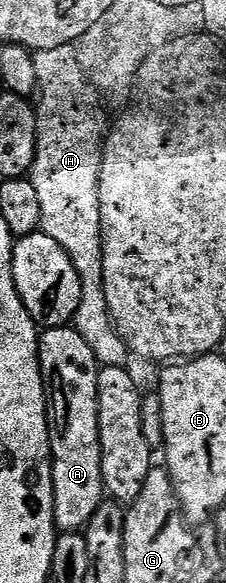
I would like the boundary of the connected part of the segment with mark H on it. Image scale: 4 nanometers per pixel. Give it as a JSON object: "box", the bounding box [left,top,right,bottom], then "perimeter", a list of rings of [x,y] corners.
{"box":[28,45,132,366],"perimeter":[[[73,45],[54,48],[52,51],[34,51],[34,63],[36,64],[36,80],[38,81],[37,97],[42,97],[36,102],[38,111],[38,143],[36,144],[36,156],[34,163],[28,175],[30,182],[36,188],[36,193],[40,200],[40,220],[42,221],[41,233],[52,236],[52,240],[56,240],[56,244],[60,244],[60,248],[64,248],[64,252],[68,252],[68,256],[72,260],[72,264],[76,268],[76,272],[80,276],[80,308],[76,308],[76,316],[73,320],[73,327],[80,332],[80,336],[84,336],[84,340],[88,340],[88,348],[92,348],[92,352],[96,352],[99,363],[102,366],[126,366],[131,361],[132,355],[126,349],[126,341],[118,334],[118,330],[114,326],[114,321],[110,315],[108,308],[108,296],[104,296],[104,264],[102,263],[102,229],[100,228],[100,192],[98,191],[98,177],[100,176],[100,168],[102,167],[102,148],[104,145],[104,122],[98,117],[101,116],[102,110],[98,107],[99,99],[96,97],[95,91],[88,85],[86,71],[82,68],[82,59],[76,53]]]}

